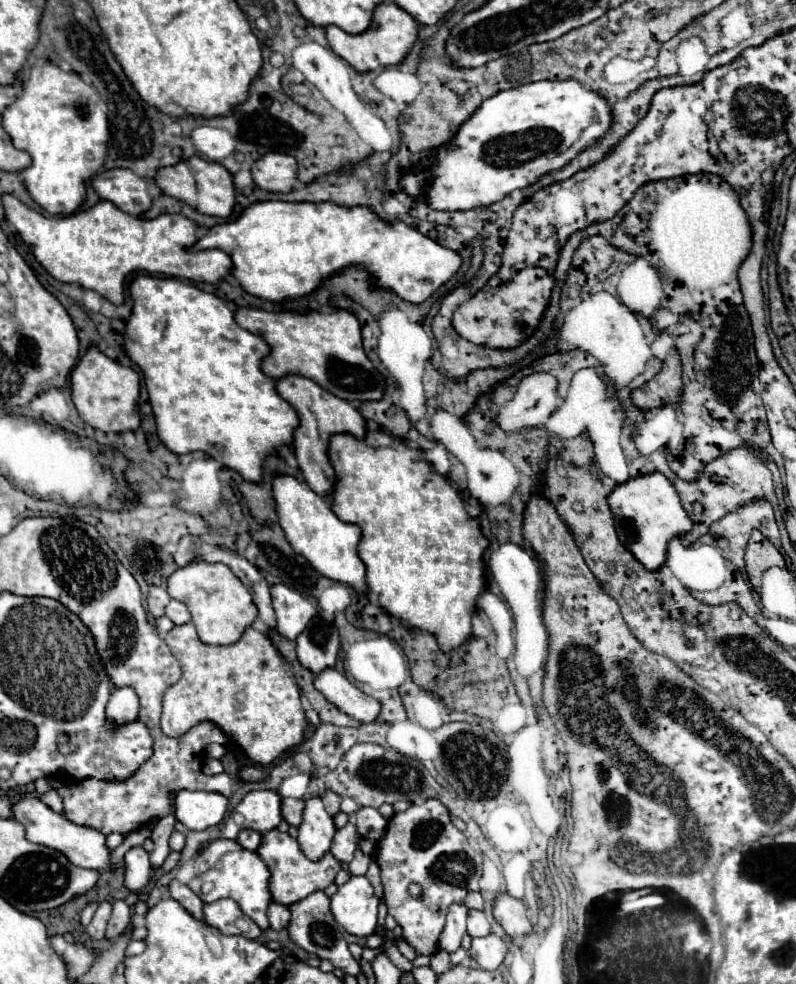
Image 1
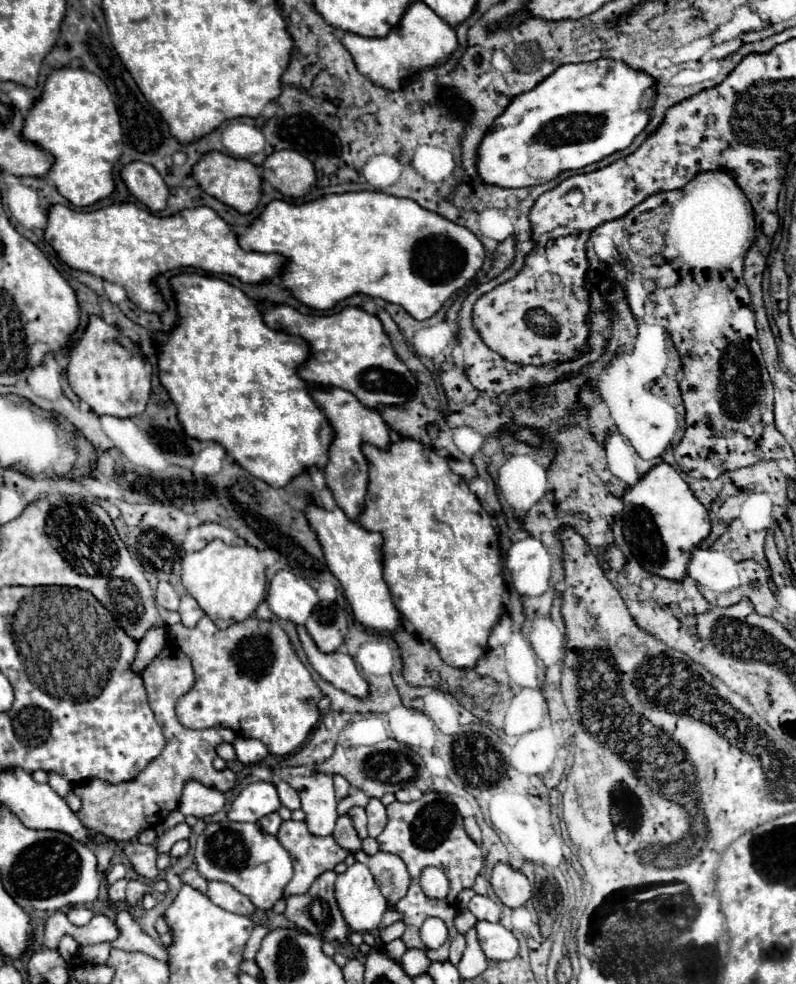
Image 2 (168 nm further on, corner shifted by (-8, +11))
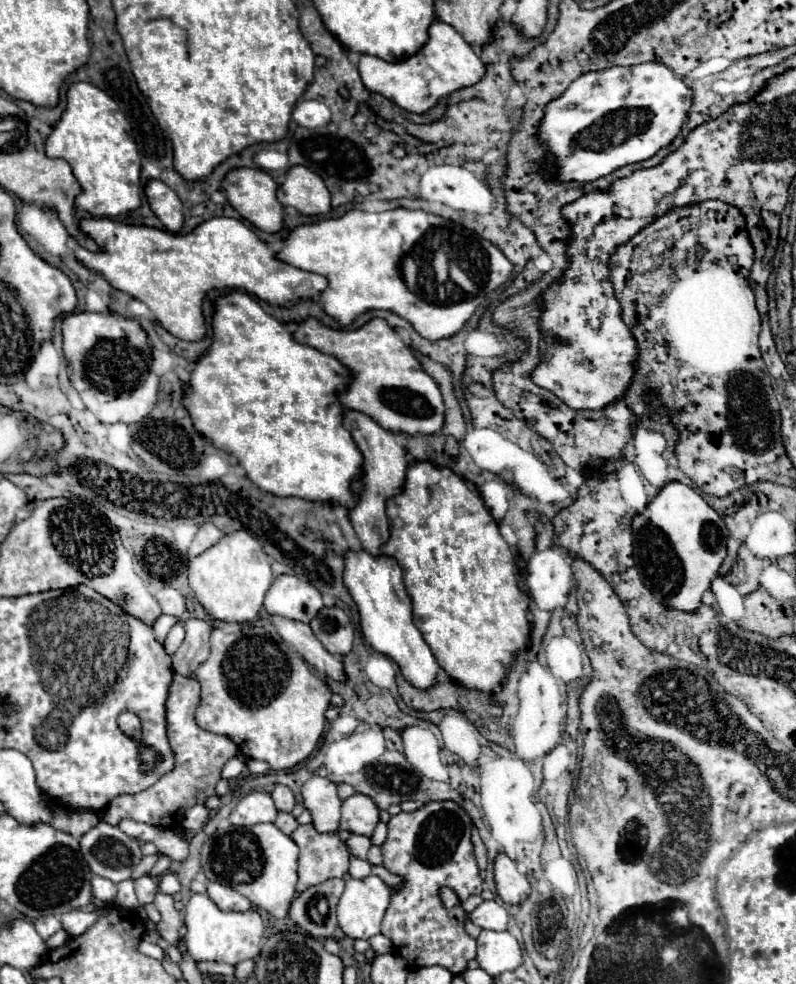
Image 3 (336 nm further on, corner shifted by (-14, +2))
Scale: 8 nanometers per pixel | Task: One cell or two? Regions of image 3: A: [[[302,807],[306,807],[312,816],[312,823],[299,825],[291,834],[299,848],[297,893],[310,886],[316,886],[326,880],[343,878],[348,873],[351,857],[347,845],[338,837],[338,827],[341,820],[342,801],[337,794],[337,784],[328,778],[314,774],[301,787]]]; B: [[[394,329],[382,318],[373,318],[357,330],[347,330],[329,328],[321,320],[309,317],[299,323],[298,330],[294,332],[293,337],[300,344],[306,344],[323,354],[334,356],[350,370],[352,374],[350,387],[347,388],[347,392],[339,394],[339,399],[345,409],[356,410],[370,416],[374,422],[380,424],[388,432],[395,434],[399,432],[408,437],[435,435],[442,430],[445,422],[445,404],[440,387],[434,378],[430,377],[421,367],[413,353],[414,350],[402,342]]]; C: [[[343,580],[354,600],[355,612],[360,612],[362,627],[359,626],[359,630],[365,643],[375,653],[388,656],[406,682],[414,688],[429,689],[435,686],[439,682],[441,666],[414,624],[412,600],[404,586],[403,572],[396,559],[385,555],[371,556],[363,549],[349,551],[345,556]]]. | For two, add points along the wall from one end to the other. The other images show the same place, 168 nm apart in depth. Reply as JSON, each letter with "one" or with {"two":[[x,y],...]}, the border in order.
{"A":{"two":[[312,822],[321,832],[336,833]]},"B":"one","C":"one"}

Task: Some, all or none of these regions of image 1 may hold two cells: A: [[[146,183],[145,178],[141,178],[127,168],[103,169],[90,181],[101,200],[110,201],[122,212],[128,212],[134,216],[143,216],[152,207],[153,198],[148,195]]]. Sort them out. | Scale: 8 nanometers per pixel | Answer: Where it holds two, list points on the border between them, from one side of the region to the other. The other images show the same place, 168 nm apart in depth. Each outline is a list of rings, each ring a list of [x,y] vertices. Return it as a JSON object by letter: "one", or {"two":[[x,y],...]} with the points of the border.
{"A":"one"}

